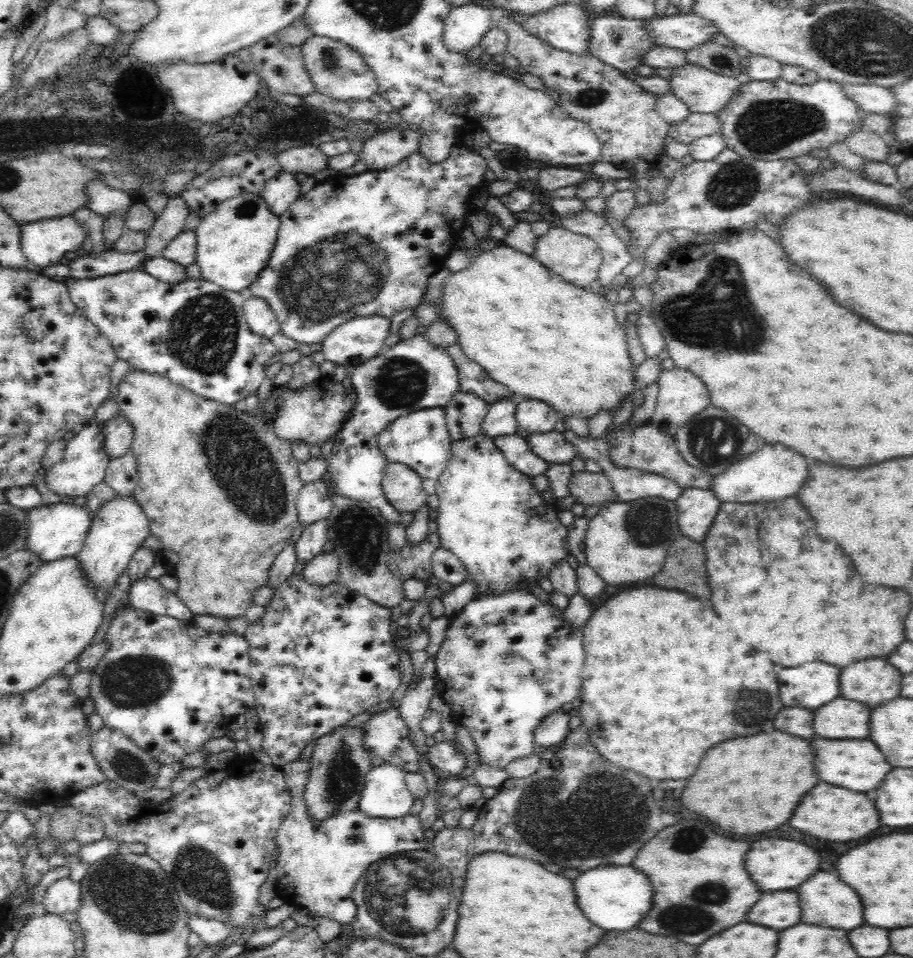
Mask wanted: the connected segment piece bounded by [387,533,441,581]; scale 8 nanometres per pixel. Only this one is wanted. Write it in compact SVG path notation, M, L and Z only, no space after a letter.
M437 533L429 534L426 540L416 546L410 547L406 544L400 552L390 552L387 560L388 568L401 580L406 578L427 580L432 575L430 567L432 554L440 547Z

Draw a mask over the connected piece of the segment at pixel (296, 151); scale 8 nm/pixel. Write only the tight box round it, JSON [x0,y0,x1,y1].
[276,146,328,177]

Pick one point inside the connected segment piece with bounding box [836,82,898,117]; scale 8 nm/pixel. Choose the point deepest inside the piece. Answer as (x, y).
(875, 99)

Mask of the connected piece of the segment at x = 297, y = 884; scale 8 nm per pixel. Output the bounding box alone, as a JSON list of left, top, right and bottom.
[275,759,430,924]

